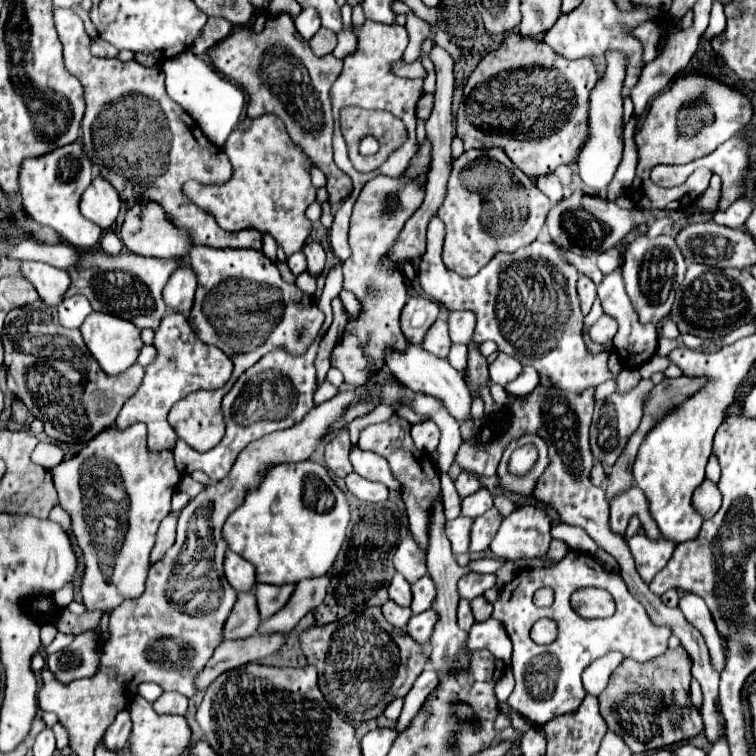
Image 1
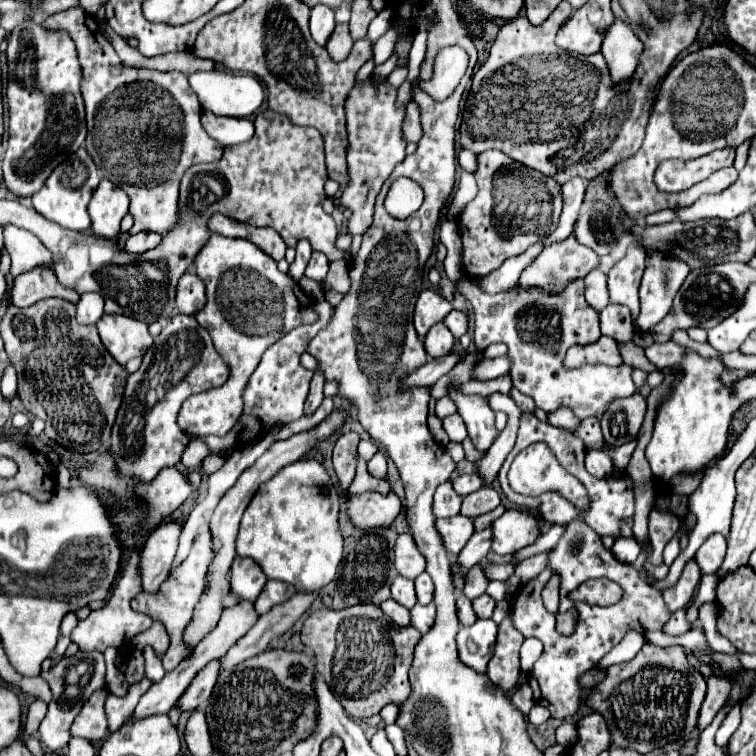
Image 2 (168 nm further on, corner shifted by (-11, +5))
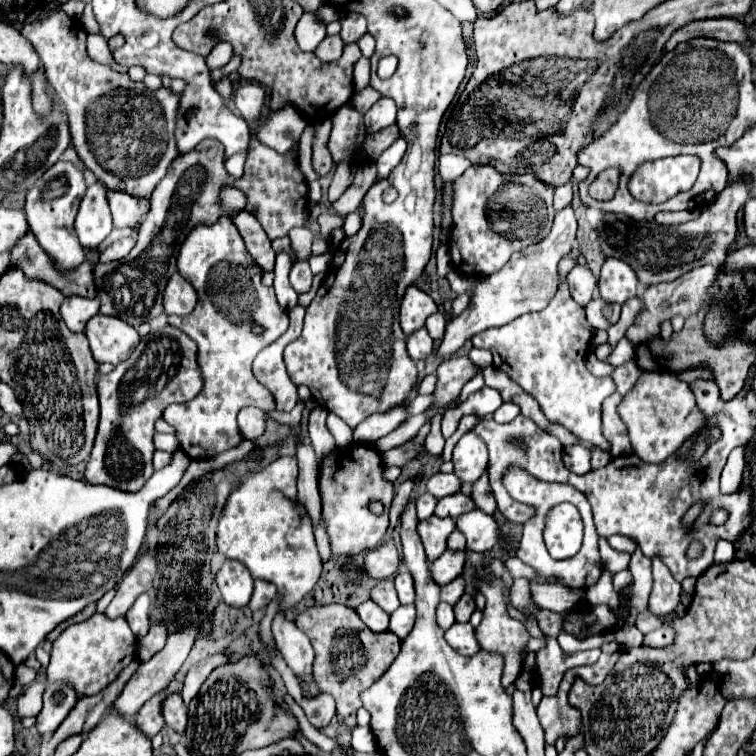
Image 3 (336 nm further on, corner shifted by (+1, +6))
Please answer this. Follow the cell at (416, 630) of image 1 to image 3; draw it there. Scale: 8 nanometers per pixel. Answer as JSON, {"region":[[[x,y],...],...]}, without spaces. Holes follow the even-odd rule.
{"region":[[[406,604],[392,612],[390,630],[394,634],[398,634],[400,638],[406,638],[408,632],[414,628],[414,622],[416,622],[416,608],[414,608],[414,604]]]}

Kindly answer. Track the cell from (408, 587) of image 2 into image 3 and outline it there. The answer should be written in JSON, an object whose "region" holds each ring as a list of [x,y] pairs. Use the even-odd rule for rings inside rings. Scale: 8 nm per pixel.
{"region":[[[380,580],[374,588],[372,588],[372,596],[370,596],[382,610],[386,610],[388,614],[392,614],[398,606],[400,606],[400,600],[398,600],[398,594],[396,594],[396,588],[394,588],[394,580]]]}

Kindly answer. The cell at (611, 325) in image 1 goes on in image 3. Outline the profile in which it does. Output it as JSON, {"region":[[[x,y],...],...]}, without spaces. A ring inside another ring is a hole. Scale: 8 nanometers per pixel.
{"region":[[[596,298],[596,300],[588,302],[586,318],[588,318],[592,328],[608,330],[620,318],[620,304],[612,304],[612,302],[604,302],[604,300]]]}

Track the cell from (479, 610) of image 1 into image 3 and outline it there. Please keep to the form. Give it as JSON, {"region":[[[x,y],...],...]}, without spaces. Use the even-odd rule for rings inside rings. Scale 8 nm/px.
{"region":[[[464,594],[464,596],[458,600],[458,604],[454,606],[456,622],[468,622],[474,610],[476,610],[476,604],[474,604],[474,596],[472,596],[472,594]]]}

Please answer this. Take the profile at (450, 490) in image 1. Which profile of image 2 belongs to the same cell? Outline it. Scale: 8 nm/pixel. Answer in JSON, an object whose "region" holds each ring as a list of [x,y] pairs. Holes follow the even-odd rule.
{"region":[[[446,481],[436,489],[434,495],[434,517],[454,517],[460,511],[462,505],[462,497],[456,495],[456,491],[452,489],[452,483]]]}

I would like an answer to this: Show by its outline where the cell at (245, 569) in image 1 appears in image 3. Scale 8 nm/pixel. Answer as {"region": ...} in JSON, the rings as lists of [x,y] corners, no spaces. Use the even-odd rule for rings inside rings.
{"region":[[[226,560],[216,574],[222,598],[228,606],[246,606],[252,596],[254,578],[244,570],[244,564],[236,560]]]}

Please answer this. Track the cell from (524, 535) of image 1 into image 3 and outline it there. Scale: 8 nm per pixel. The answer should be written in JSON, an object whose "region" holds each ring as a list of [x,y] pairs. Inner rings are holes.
{"region":[[[472,510],[456,520],[456,528],[466,536],[466,548],[474,552],[490,552],[502,542],[502,530],[492,514]]]}

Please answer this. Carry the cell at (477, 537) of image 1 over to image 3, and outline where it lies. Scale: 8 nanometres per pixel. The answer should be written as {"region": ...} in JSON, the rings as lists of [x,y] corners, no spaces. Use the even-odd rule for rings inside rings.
{"region":[[[446,550],[436,562],[430,564],[430,572],[434,576],[434,580],[444,586],[448,582],[452,582],[456,576],[460,576],[462,568],[466,562],[466,552],[462,550]]]}

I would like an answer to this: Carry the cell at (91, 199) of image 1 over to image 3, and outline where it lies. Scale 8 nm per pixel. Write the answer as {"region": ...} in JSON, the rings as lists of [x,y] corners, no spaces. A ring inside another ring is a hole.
{"region":[[[94,182],[88,186],[76,216],[76,234],[84,248],[96,248],[112,230],[108,208],[108,194],[104,184]]]}

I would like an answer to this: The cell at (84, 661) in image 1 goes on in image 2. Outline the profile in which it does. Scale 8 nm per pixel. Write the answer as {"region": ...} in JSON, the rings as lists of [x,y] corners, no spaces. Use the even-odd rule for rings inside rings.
{"region":[[[78,651],[74,657],[62,657],[50,671],[44,671],[42,677],[48,681],[50,691],[52,691],[52,703],[48,705],[48,713],[44,717],[44,721],[40,723],[40,741],[50,749],[50,751],[58,751],[64,745],[68,745],[70,741],[70,725],[74,721],[74,717],[80,713],[80,707],[84,705],[84,701],[88,701],[88,697],[106,687],[106,667],[104,667],[104,655],[94,651],[94,653],[84,653]]]}

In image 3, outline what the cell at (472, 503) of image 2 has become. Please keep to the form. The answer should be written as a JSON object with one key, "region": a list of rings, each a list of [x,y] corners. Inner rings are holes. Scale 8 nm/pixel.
{"region":[[[452,494],[448,498],[442,498],[438,500],[438,506],[436,506],[436,516],[444,518],[444,516],[450,516],[450,518],[458,518],[466,512],[472,512],[476,510],[476,504],[472,504],[472,498],[466,496],[466,494]]]}

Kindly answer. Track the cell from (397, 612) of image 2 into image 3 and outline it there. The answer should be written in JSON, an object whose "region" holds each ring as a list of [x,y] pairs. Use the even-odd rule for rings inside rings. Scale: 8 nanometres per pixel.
{"region":[[[366,600],[364,604],[360,604],[360,606],[356,608],[356,612],[360,614],[362,622],[364,622],[370,630],[376,630],[376,632],[388,630],[388,618],[390,618],[390,614],[384,612],[376,602]]]}

